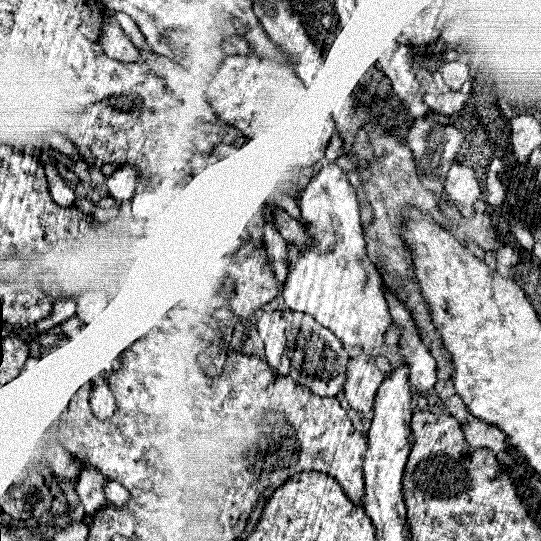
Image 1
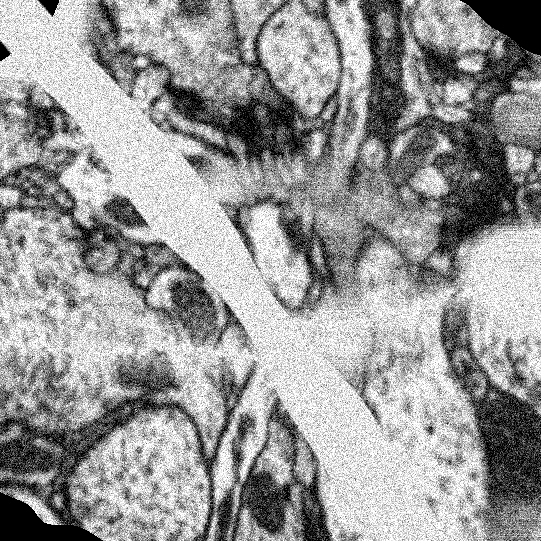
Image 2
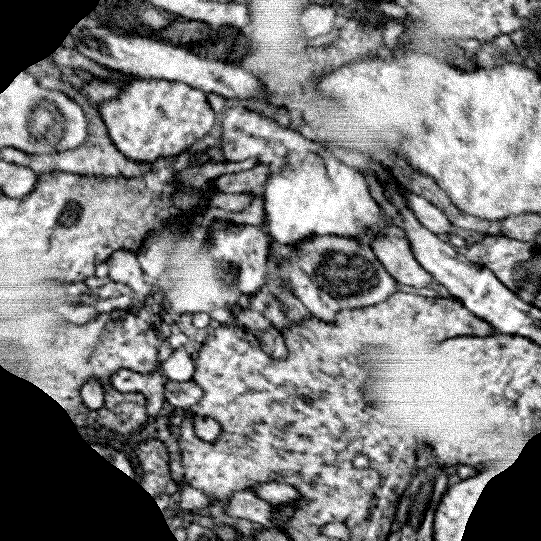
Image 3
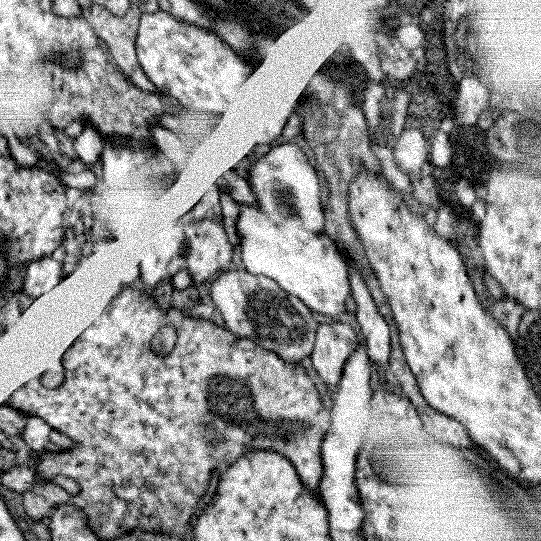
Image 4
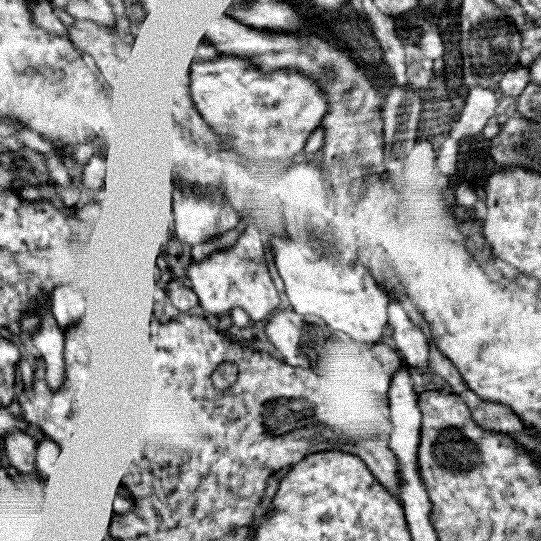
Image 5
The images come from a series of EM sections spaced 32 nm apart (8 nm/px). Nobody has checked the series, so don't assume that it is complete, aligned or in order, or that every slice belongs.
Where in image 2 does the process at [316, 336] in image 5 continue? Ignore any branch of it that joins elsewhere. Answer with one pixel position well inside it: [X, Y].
[189, 297]

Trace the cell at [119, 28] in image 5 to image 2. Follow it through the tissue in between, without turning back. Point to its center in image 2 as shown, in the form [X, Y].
[252, 11]

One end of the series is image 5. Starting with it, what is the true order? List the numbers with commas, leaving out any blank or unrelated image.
5, 4, 1, 3, 2

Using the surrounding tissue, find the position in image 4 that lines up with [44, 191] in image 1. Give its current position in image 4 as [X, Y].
[5, 151]

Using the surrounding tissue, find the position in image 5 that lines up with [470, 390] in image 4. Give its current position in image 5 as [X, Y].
[517, 367]

